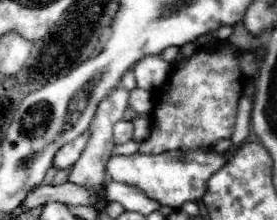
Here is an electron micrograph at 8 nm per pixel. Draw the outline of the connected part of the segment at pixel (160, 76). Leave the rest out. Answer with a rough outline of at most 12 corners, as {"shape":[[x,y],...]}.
{"shape":[[161,55],[137,61],[139,89],[155,91],[167,81],[171,65]]}

